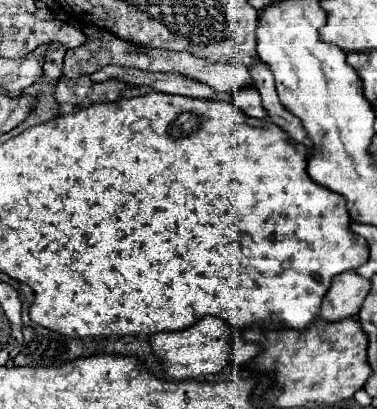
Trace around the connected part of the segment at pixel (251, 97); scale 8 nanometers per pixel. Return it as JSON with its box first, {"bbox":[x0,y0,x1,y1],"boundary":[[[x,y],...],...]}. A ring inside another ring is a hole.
{"bbox":[234,87,268,119],"boundary":[[[254,87],[242,89],[234,93],[234,105],[240,109],[240,113],[254,117],[254,119],[266,119],[268,115],[264,113],[264,107],[260,105],[260,93]]]}

